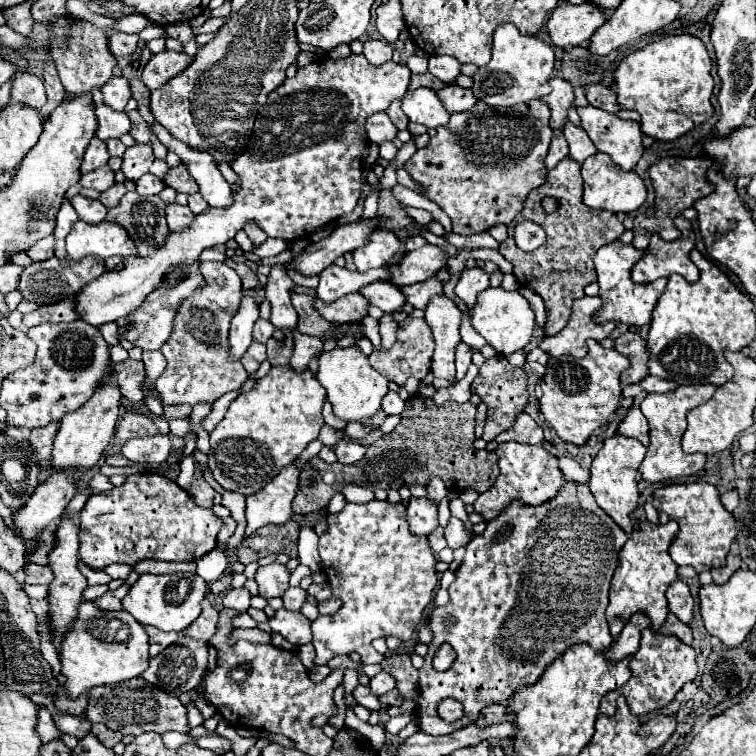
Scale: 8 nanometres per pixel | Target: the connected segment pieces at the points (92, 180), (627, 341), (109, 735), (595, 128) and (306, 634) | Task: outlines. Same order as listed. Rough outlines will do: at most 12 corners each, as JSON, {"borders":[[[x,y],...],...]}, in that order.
{"borders":[[[109,165],[81,175],[79,185],[105,191],[115,183]],[[623,333],[613,349],[629,357],[621,383],[639,383],[647,375],[649,353],[639,333]],[[93,725],[91,733],[105,745],[113,747],[123,735],[109,731],[105,725]],[[591,105],[581,127],[601,153],[631,171],[643,155],[637,121]],[[279,609],[269,625],[293,645],[311,641],[311,621]]]}

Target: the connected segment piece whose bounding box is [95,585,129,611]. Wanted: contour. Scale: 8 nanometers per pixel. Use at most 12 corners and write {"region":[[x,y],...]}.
{"region":[[129,585],[107,591],[95,605],[101,609],[119,611]]}

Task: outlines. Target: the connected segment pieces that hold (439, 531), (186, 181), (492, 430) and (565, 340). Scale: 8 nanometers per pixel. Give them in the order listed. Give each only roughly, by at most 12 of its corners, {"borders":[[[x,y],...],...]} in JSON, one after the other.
{"borders":[[[441,525],[429,535],[429,547],[439,553],[447,547]],[[185,165],[169,169],[165,185],[187,195],[199,191]],[[505,357],[485,359],[472,382],[491,413],[486,442],[527,405],[527,375]],[[599,296],[573,301],[567,325],[539,347],[549,357],[587,353],[587,339],[603,341],[615,323],[595,323]]]}

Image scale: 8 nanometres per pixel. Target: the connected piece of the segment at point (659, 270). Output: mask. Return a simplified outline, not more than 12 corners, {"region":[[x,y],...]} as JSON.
{"region":[[675,217],[681,237],[651,235],[645,255],[631,269],[635,283],[679,273],[689,283],[699,269],[691,221]]}

